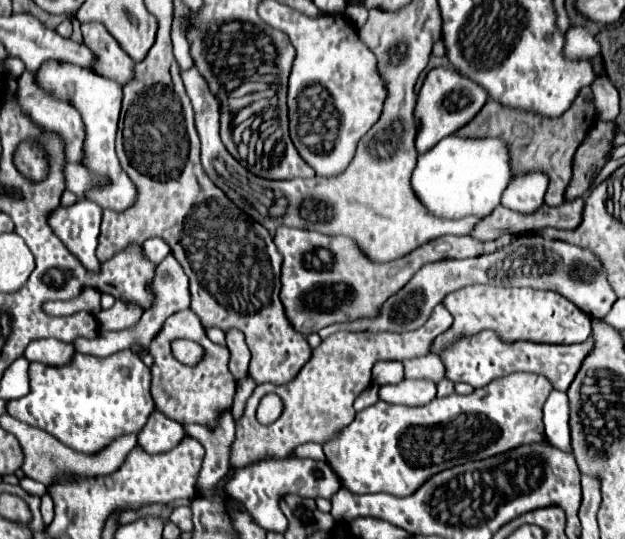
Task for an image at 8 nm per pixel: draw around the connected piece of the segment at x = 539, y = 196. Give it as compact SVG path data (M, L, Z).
M526 172L522 176L516 176L508 184L508 188L502 194L502 206L524 214L532 214L542 206L546 190L548 178L544 172Z

